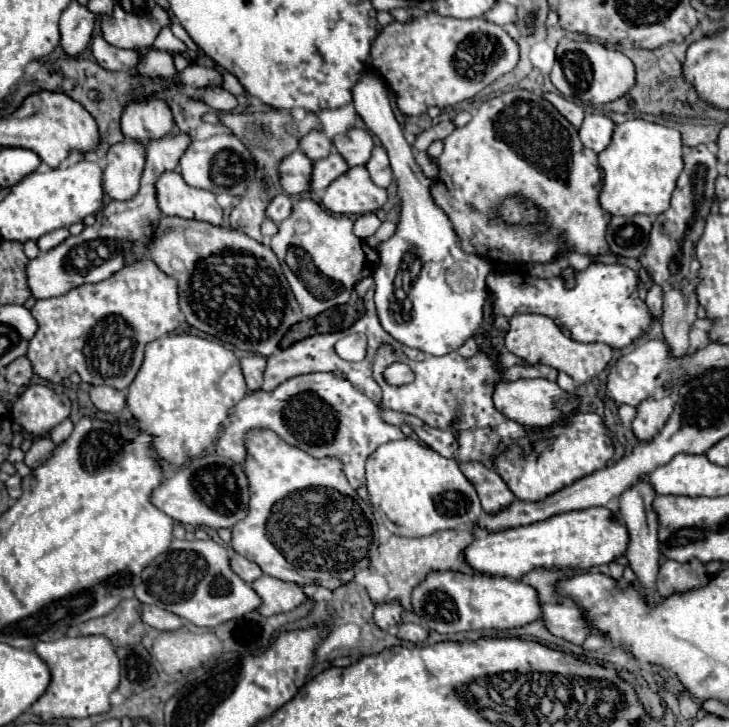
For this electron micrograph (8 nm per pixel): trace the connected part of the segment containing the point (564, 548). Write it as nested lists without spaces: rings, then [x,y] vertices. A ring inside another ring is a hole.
[[[586,508],[562,512],[542,522],[476,538],[466,548],[466,560],[482,574],[520,578],[532,568],[592,568],[608,564],[624,556],[628,544],[628,528],[610,508]]]

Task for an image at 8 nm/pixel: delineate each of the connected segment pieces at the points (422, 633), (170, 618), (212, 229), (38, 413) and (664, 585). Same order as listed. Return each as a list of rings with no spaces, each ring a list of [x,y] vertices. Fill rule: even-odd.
[[[406,622],[406,624],[402,624],[402,626],[398,628],[396,636],[398,636],[400,640],[404,640],[404,642],[416,644],[416,642],[424,642],[424,640],[428,638],[428,630],[424,630],[424,628],[418,626],[418,624]]]
[[[140,604],[140,618],[144,624],[156,628],[156,630],[178,630],[184,620],[174,616],[172,612],[166,612],[158,606],[150,606],[150,604]]]
[[[174,216],[164,220],[164,232],[156,236],[156,242],[158,248],[150,248],[150,258],[176,278],[180,310],[190,326],[244,352],[270,356],[288,328],[302,320],[276,254],[244,232]],[[174,262],[182,262],[184,272]]]
[[[30,384],[12,404],[12,418],[34,436],[42,436],[70,414],[70,400],[44,384]]]
[[[666,560],[660,566],[658,580],[656,580],[656,590],[660,596],[668,596],[670,592],[684,592],[686,588],[698,588],[710,580],[710,574],[706,572],[704,564],[698,560],[690,562],[676,562],[676,560]]]

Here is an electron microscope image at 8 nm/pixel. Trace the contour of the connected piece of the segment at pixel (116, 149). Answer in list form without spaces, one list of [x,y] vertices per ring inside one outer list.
[[[124,140],[118,144],[112,144],[106,152],[106,168],[104,168],[104,192],[112,198],[112,200],[130,200],[140,186],[140,176],[144,172],[144,144],[136,142],[136,140]]]

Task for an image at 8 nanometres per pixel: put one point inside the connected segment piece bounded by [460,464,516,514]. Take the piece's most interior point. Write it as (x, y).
(494, 495)

